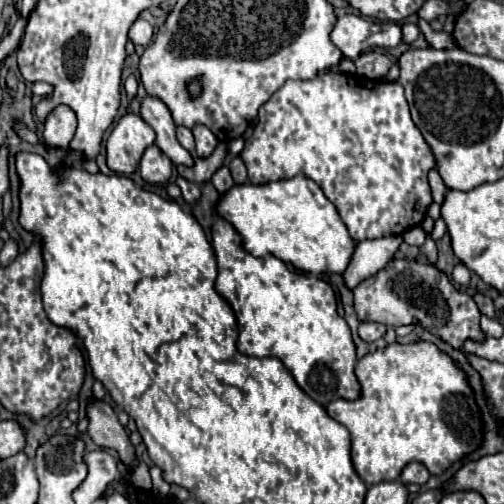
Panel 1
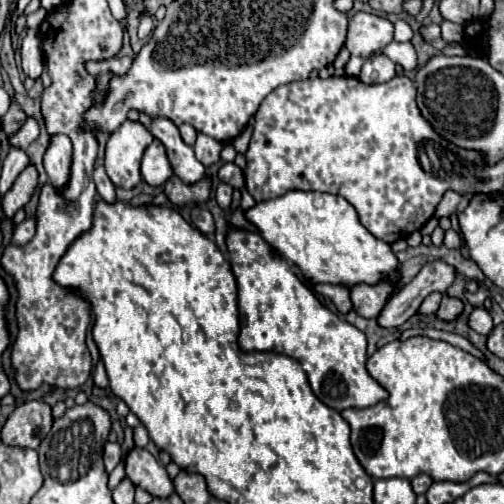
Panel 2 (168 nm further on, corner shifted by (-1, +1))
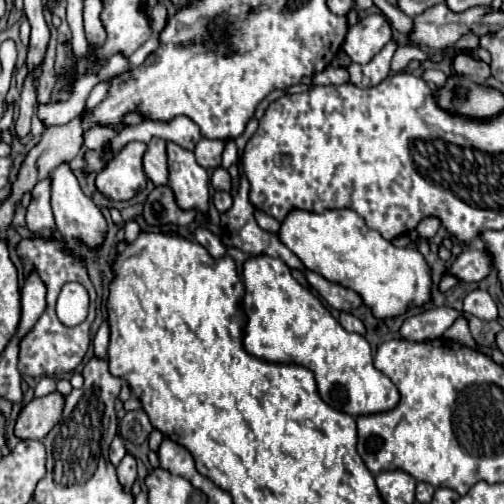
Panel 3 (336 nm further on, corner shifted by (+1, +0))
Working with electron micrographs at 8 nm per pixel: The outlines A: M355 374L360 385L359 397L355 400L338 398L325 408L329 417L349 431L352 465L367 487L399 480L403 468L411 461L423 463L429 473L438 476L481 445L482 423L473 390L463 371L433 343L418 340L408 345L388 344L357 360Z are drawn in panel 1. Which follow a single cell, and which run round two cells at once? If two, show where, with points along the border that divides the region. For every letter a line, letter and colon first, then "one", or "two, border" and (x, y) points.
A: one

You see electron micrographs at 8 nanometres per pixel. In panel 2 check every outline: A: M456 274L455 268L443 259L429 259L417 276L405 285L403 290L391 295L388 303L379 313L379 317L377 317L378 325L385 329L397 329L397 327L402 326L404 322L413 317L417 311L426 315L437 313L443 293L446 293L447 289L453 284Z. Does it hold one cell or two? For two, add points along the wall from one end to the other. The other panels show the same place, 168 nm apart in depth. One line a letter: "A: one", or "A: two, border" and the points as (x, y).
A: two, border (442, 293), (435, 290), (431, 291), (419, 304), (419, 310)

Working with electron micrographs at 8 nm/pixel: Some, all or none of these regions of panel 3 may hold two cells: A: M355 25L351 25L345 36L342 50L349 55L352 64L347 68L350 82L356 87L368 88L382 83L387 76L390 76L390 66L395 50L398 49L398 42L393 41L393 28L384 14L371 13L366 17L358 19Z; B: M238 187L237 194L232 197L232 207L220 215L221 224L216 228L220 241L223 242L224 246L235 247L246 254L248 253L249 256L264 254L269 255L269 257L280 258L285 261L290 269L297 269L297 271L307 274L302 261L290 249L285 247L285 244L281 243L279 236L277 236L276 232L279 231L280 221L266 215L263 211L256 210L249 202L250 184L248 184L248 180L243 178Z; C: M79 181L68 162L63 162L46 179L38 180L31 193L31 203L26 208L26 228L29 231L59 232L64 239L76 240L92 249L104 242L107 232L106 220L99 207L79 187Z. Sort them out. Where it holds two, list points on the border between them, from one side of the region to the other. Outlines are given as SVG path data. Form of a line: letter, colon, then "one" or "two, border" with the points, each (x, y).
A: two, border (391, 40), (364, 64), (352, 63)
B: two, border (255, 209), (253, 215), (256, 222), (262, 228), (275, 233)
C: two, border (51, 177), (49, 182), (49, 201), (55, 230)

